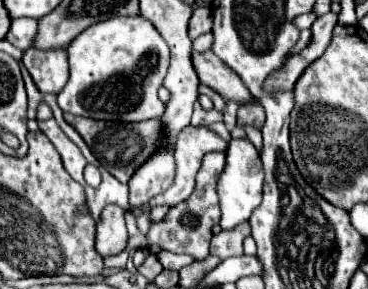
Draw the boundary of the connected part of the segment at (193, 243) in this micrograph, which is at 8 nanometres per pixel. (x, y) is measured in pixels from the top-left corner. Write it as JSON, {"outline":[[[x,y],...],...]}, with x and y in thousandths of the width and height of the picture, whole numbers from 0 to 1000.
{"outline":[[[563,529],[552,543],[552,585],[535,599],[535,647],[519,668],[519,682],[476,716],[459,723],[443,765],[416,772],[399,834],[405,848],[421,848],[443,869],[470,869],[470,875],[508,875],[530,896],[557,896],[568,882],[568,834],[573,834],[573,785],[595,772],[595,689],[584,661],[584,633],[611,578],[611,529]]]}

